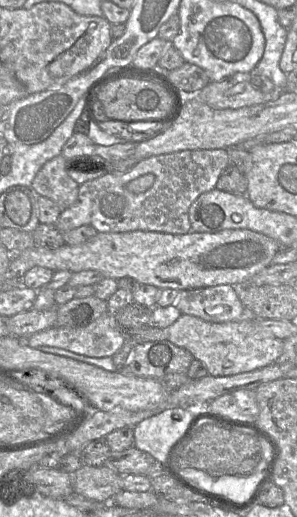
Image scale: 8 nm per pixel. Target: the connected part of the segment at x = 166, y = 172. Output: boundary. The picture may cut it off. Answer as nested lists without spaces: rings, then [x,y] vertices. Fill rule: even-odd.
[[[226,149],[183,150],[138,160],[125,172],[105,171],[98,178],[79,185],[76,202],[62,210],[56,227],[61,232],[91,225],[98,232],[155,231],[187,234],[191,231],[189,208],[203,193],[216,188],[217,181],[229,166]],[[145,174],[153,174],[153,185],[142,193],[132,193],[127,184]]]

